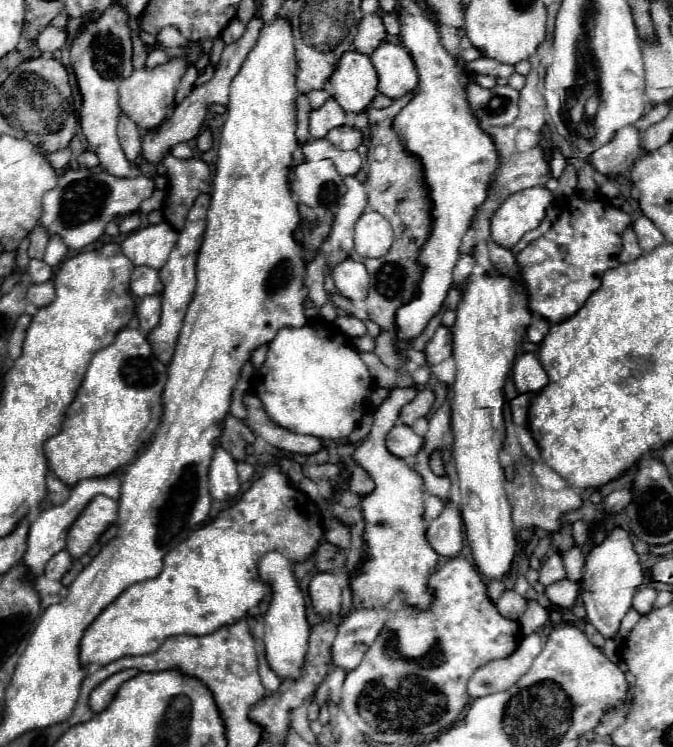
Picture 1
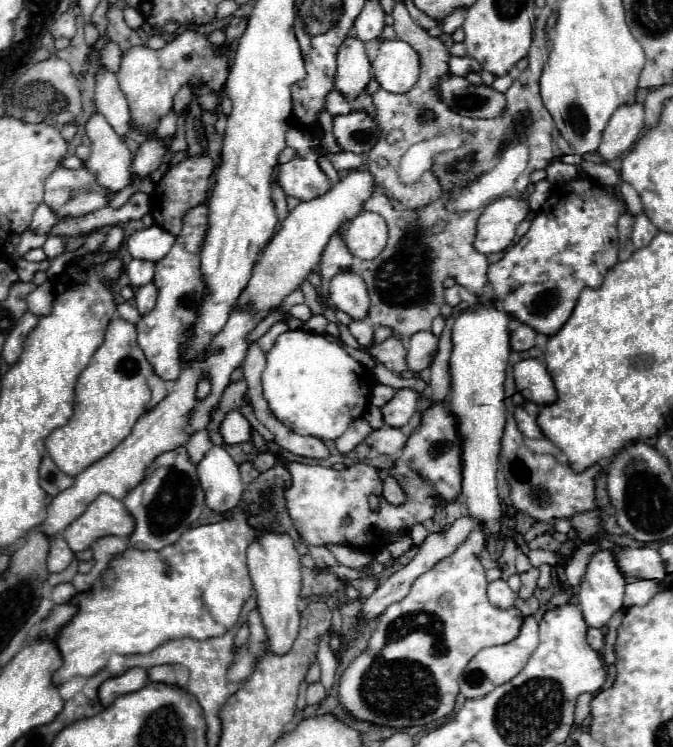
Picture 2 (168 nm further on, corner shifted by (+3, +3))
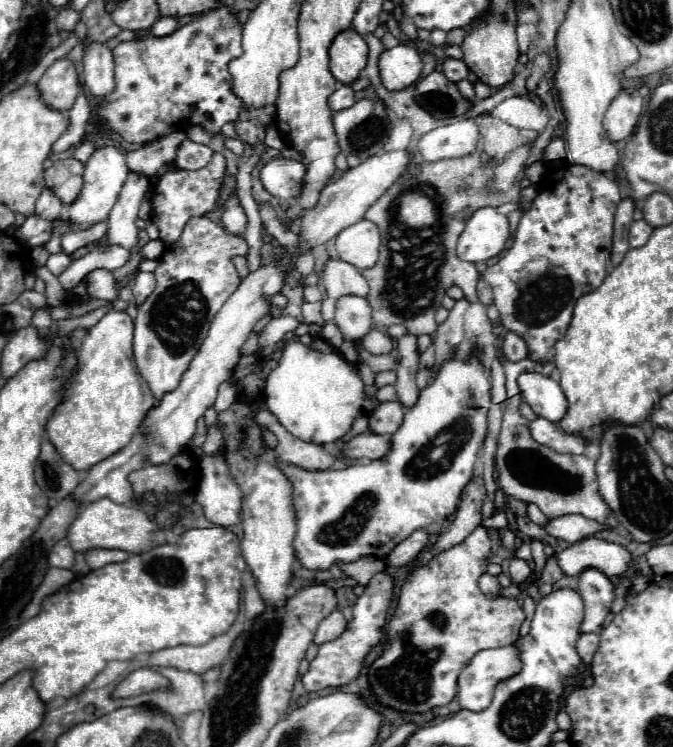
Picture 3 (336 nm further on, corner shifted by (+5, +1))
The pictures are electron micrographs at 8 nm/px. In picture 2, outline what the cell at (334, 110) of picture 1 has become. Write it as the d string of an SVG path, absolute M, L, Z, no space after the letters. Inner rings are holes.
M332 91L332 93L328 93L328 97L326 97L326 111L328 111L332 117L336 117L336 115L346 115L346 113L350 113L352 109L350 109L350 101L348 101L340 91Z

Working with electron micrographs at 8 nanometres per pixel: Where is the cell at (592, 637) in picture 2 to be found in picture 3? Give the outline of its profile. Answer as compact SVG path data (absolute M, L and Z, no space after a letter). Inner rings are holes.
M582 633L580 635L580 639L578 639L578 653L580 653L580 657L582 657L582 661L586 665L592 663L592 657L594 657L594 653L598 649L598 643L600 643L598 633Z

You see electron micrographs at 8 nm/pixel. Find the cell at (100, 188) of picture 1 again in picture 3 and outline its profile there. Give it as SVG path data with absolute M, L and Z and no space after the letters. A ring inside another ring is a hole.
M64 159L64 161L56 161L50 169L46 169L44 179L46 179L46 187L54 191L54 195L64 203L64 205L72 205L82 191L82 173L84 173L84 165L76 159Z

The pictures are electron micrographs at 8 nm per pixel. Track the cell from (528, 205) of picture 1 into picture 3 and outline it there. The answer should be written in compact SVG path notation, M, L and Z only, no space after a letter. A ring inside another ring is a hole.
M484 207L468 219L466 229L458 239L456 253L460 259L470 263L488 261L504 251L508 237L508 217L498 213L496 207Z

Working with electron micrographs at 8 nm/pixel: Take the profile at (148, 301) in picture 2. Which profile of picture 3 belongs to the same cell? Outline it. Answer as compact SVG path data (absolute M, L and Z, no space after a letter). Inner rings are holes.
M138 273L132 283L132 293L136 297L136 305L142 305L150 297L154 287L156 287L154 273Z

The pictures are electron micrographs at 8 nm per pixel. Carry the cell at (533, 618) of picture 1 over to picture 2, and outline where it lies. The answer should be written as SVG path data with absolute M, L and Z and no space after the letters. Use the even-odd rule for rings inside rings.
M530 569L530 571L520 573L520 581L522 581L522 587L520 587L518 595L520 595L522 599L532 597L532 593L534 593L534 589L536 589L536 581L538 581L538 569Z

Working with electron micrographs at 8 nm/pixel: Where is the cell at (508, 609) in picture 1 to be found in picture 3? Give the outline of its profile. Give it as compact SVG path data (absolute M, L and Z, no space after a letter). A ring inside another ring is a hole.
M484 573L484 575L480 577L480 589L482 589L482 593L484 593L486 597L490 597L490 599L500 597L500 591L502 591L502 587L500 587L500 583L498 583L498 577L492 577L492 575L488 575L488 573Z

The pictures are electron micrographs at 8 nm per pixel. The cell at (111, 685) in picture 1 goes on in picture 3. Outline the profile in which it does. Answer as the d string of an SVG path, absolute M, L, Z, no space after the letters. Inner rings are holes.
M150 667L144 669L136 669L132 671L126 679L122 679L116 689L114 689L114 697L134 697L140 693L148 693L148 689L164 689L164 685L168 685L168 681L164 681L164 677L160 677L160 673L156 673Z

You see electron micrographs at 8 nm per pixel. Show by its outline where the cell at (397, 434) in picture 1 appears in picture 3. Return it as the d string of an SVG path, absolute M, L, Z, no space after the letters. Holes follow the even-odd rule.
M362 433L358 437L354 437L352 441L348 441L344 445L344 455L352 457L352 459L360 459L360 457L368 457L368 459L380 459L386 457L392 449L390 437L388 435L378 435L378 433Z

